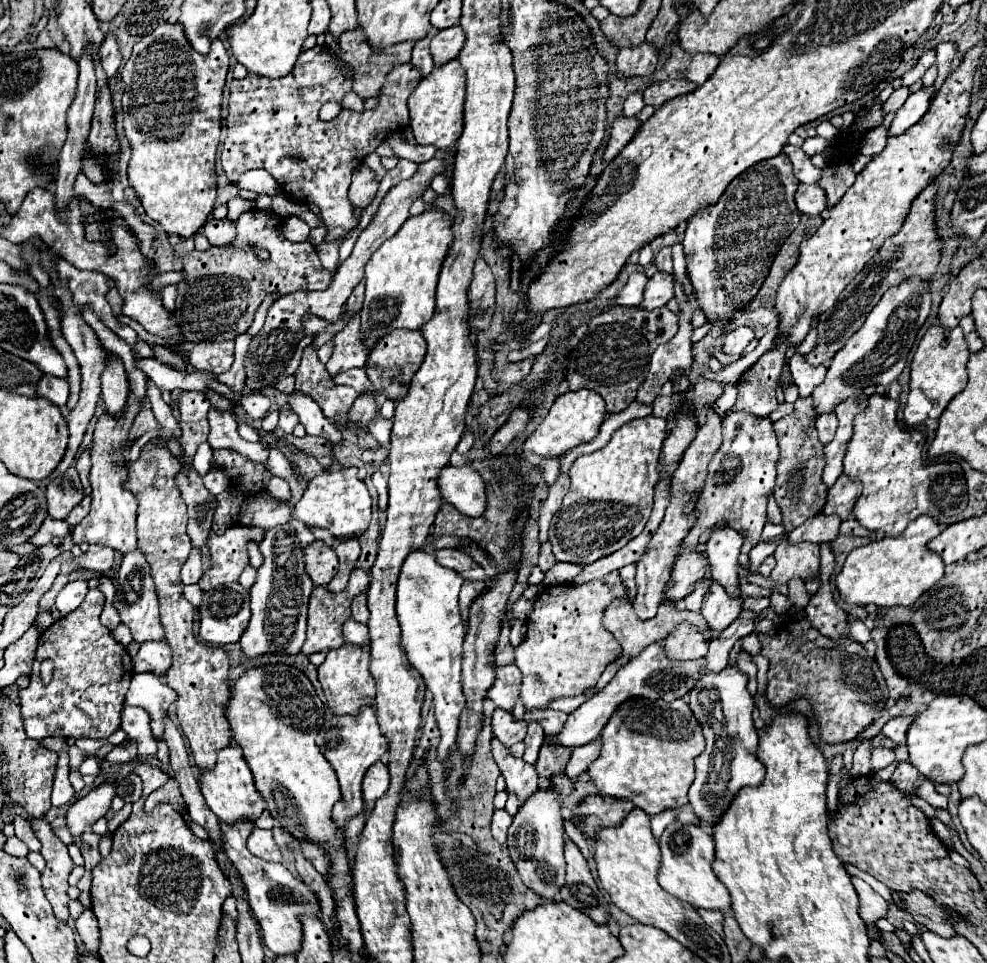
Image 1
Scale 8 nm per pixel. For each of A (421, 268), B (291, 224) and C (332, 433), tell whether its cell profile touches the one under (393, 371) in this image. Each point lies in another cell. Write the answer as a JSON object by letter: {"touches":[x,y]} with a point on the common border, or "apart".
{"A":{"touches":[393,330]},"B":"apart","C":"apart"}

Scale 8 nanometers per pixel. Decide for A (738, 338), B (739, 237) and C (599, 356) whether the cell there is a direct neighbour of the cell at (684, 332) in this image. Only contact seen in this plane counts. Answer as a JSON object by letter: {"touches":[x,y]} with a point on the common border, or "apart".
{"A":"apart","B":{"touches":[695,300]},"C":{"touches":[653,353]}}

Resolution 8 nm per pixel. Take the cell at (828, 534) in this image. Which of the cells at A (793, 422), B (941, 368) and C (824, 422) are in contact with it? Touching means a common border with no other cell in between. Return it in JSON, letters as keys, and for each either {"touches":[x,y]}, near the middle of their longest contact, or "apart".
{"A":{"touches":[804,522]},"B":"apart","C":"apart"}

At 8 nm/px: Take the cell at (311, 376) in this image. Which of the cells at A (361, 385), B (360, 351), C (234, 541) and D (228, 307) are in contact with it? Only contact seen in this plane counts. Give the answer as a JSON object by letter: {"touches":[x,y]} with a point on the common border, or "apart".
{"A":{"touches":[345,385]},"B":{"touches":[326,371]},"C":"apart","D":"apart"}

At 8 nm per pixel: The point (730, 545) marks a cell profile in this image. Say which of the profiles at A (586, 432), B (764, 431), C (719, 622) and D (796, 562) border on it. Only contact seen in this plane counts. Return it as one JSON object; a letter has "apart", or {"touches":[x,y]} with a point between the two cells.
{"A":"apart","B":{"touches":[739,534]},"C":{"touches":[726,590]},"D":"apart"}

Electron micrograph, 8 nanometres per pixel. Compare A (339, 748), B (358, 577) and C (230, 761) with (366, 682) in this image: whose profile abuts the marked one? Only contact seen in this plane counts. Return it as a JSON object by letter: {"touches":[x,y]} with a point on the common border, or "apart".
{"A":{"touches":[357,713]},"B":{"touches":[336,648]},"C":"apart"}

